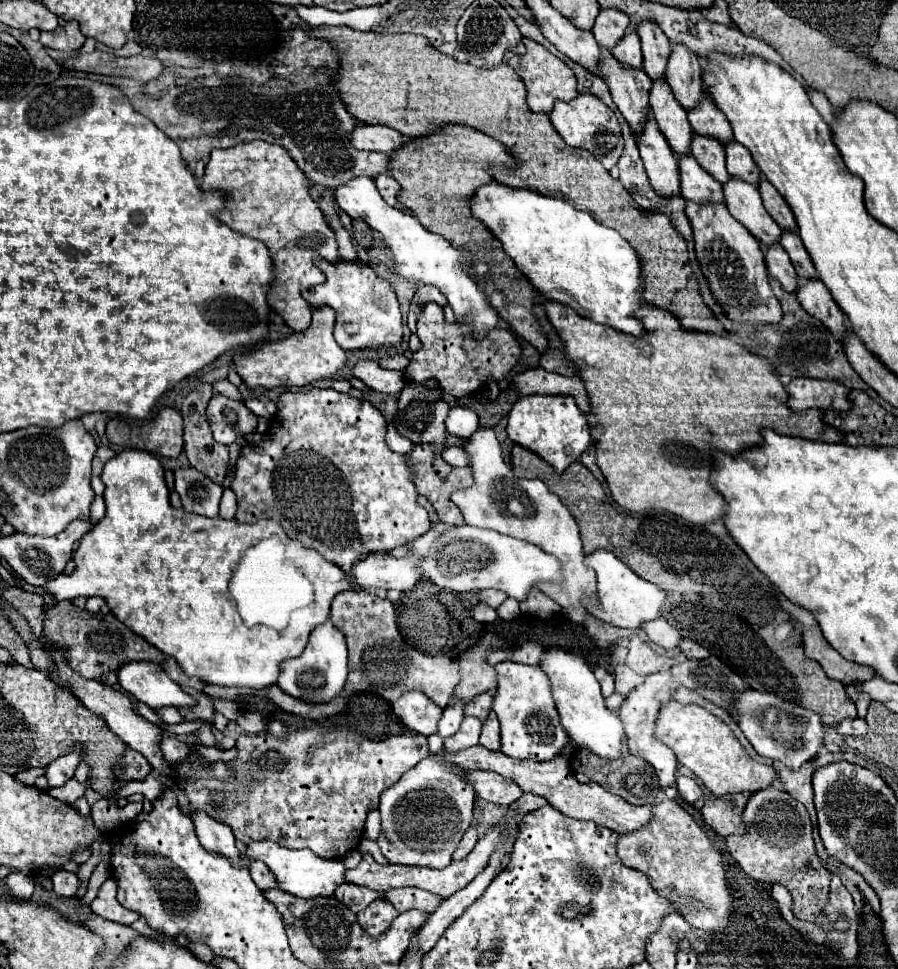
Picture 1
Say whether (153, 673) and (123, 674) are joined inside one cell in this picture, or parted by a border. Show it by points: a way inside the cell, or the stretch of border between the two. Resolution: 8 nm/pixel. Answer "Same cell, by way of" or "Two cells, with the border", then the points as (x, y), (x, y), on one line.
Same cell, by way of (139, 670)

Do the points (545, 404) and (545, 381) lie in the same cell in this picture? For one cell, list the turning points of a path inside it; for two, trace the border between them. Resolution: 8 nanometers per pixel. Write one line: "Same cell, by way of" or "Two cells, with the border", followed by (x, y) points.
Two cells, with the border (519, 396), (535, 394), (571, 395), (578, 404), (579, 410), (582, 410), (582, 413), (587, 415)

